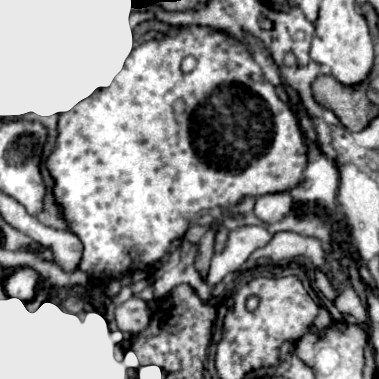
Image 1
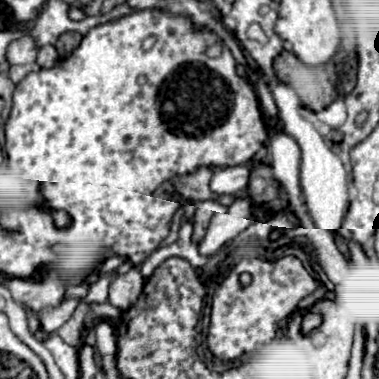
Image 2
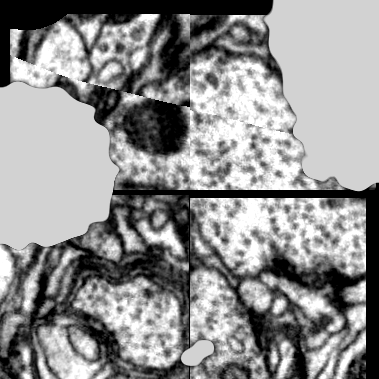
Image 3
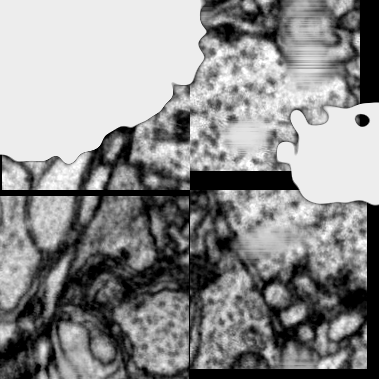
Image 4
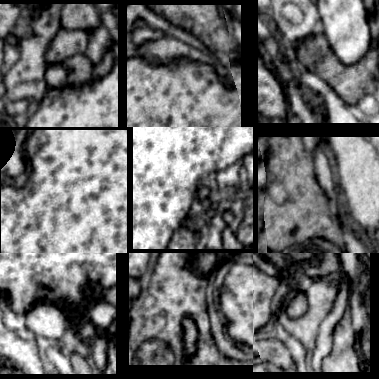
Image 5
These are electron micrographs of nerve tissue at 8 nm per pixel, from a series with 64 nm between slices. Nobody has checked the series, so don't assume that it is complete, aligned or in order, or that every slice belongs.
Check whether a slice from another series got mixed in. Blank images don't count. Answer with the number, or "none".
none

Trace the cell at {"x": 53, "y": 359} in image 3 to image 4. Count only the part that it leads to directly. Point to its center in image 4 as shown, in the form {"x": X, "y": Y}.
{"x": 73, "y": 337}

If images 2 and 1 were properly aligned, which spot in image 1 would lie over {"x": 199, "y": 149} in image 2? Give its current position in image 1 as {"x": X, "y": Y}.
{"x": 237, "y": 175}

